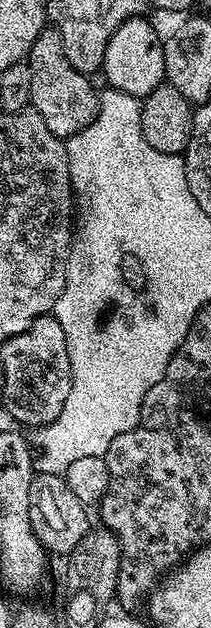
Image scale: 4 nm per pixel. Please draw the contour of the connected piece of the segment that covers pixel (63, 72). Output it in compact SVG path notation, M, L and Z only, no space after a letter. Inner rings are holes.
M54 25L44 26L43 32L31 46L29 62L33 69L33 93L31 107L49 125L49 133L67 140L85 129L99 112L100 92L95 92L92 80L73 69L69 57L65 57L65 45L61 45L61 33Z

